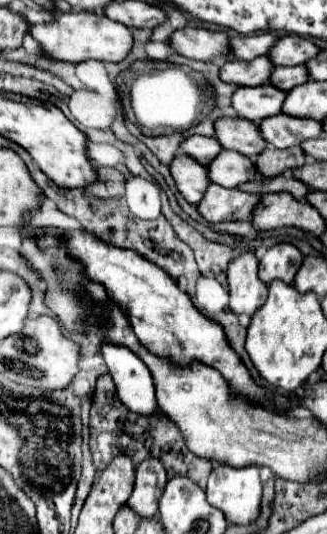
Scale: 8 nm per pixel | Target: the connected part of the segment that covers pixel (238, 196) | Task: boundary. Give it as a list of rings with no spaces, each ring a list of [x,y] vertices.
[[[212,183],[202,201],[198,203],[198,213],[208,223],[220,221],[248,221],[254,203],[260,199],[256,193],[244,193],[238,189],[224,189]]]

